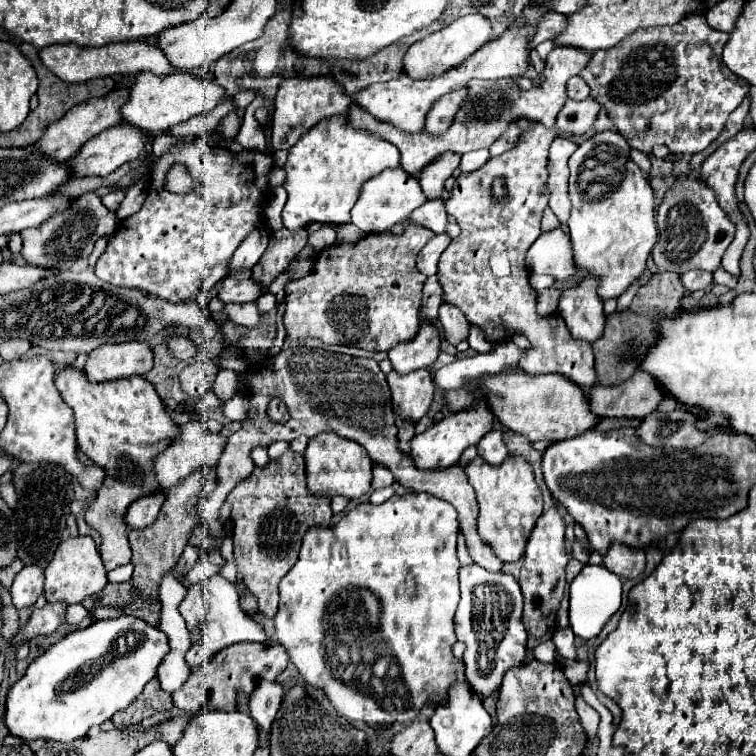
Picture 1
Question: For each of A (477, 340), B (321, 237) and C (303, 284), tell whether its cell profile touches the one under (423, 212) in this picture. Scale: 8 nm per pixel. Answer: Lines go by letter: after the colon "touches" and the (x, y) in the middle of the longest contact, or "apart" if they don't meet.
A: apart
B: apart
C: touches (422, 225)

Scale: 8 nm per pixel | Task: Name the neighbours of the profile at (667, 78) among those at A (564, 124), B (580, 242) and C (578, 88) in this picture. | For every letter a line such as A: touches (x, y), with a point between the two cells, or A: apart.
A: touches (596, 100)
B: touches (623, 137)
C: touches (587, 83)

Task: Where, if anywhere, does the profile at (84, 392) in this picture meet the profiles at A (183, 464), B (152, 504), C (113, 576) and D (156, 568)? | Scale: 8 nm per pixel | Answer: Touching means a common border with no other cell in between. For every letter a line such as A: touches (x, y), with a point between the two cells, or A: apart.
A: touches (157, 454)
B: touches (135, 500)
C: touches (119, 566)
D: touches (129, 544)

